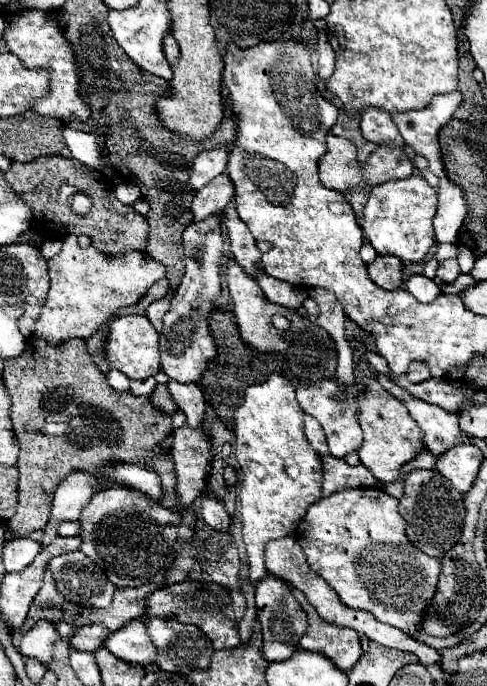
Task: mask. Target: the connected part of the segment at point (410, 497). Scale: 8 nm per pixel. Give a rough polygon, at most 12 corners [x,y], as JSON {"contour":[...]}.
{"contour":[[439,471],[407,475],[409,541],[443,557],[461,537],[463,495]]}

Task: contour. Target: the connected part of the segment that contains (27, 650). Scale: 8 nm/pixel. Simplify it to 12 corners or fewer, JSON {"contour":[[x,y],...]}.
{"contour":[[37,621],[23,639],[19,651],[43,665],[53,659],[57,629]]}

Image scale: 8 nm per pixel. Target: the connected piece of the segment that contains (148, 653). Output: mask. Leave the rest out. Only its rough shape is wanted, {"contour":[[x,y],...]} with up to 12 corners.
{"contour":[[133,619],[105,639],[125,663],[149,667],[157,657],[147,627]]}

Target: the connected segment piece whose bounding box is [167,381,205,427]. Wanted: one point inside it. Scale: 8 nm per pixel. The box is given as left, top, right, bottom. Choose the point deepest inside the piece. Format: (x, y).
(189, 398)

